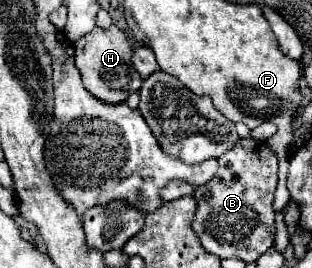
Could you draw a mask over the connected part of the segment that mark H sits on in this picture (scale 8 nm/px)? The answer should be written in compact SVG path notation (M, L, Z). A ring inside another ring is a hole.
M111 26L107 30L95 28L75 46L75 64L83 76L83 84L95 98L103 98L105 102L125 102L127 96L139 90L143 84L141 76L133 70L131 54L131 40L117 26Z

